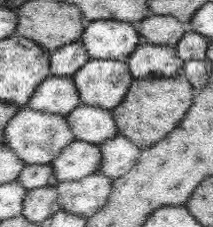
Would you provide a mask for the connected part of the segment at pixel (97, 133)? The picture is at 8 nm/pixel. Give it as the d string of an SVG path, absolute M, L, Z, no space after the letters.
M81 104L65 117L77 140L99 145L119 134L110 109Z

